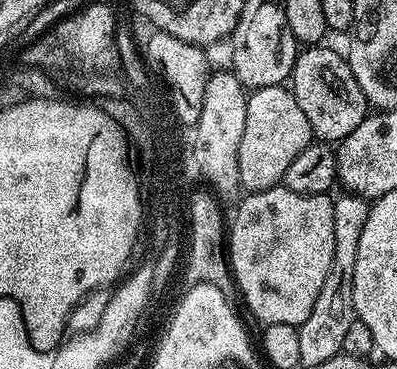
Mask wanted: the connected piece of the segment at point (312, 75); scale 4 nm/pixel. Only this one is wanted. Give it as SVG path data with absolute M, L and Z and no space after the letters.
M309 46L298 51L291 90L295 94L295 102L299 102L303 114L307 114L307 122L311 122L314 137L321 142L340 142L365 120L367 101L359 82L355 82L355 74L351 74L348 59L335 49L325 47Z

